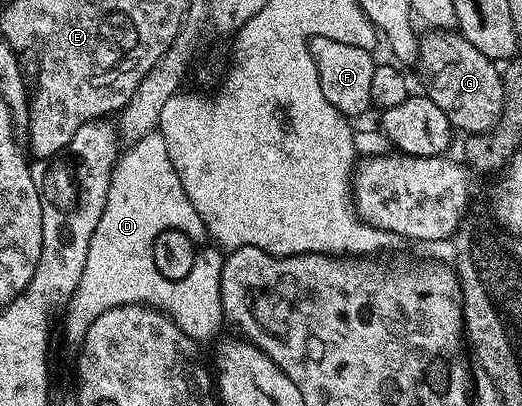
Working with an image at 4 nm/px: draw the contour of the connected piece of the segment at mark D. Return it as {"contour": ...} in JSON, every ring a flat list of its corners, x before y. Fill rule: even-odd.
{"contour":[[155,130,150,132,144,138,133,141,129,145,130,148,121,153,118,157,117,164,114,165,112,174,110,175,110,185,108,186,108,202,104,202,104,214,100,214,100,222,96,222,96,234,92,234,92,242,88,242,88,262,84,262,84,275,80,277,80,286,76,286,74,297,70,299,69,304,64,309,66,315,66,328,75,338,85,336,88,326,92,326,92,322,100,314,104,314,104,310,112,310,116,306,128,306,129,304,146,304,150,308,159,308,164,315,170,316,176,322,176,326,180,326,180,330,184,330,184,334,188,334,188,338,192,338,196,342,202,340,210,340,218,332,218,327,223,327,224,317,222,314,222,303,220,302,220,274,222,273,223,253,218,252,202,252,199,251,194,258,192,270,188,270,188,274,184,274,184,278,179,280,169,280,164,278,164,274,160,274,160,270,156,270,156,262,152,262,152,246,156,242,156,238,160,234,164,234,164,230,180,230,184,234,188,234,190,239,195,242,201,242,207,239,208,233,204,226,204,218,200,218,200,214,196,214,196,206,192,206,192,202,188,202,188,194,184,194,184,186,180,182,180,174,176,174,176,166,172,166,172,158,168,158,168,146,164,146,164,138,161,131]]}

